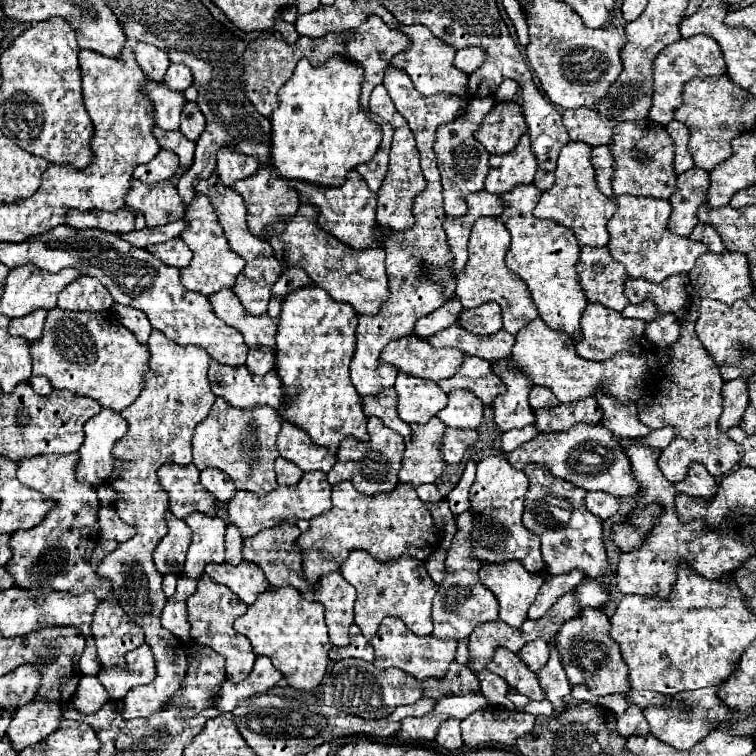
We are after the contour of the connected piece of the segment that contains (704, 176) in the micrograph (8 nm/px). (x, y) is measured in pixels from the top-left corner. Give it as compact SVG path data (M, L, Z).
M700 167L684 171L676 181L678 191L670 197L672 217L668 227L676 235L688 235L696 227L696 211L706 203L710 173Z

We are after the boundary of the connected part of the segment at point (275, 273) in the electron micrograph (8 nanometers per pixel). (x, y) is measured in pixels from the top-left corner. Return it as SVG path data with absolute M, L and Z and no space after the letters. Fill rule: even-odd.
M216 173L210 179L206 179L206 181L198 181L194 187L196 187L198 193L202 193L202 195L206 195L210 199L210 203L212 203L216 215L218 215L218 223L222 225L224 235L226 235L226 239L230 243L230 249L236 251L246 261L246 267L238 275L236 285L234 285L236 297L240 299L240 303L244 305L244 309L250 311L252 315L264 315L266 309L268 309L268 299L272 295L270 293L272 291L272 285L274 285L274 281L282 273L280 259L276 259L270 243L254 237L248 231L248 227L246 227L246 205L244 205L244 199L236 191L232 191L230 187L222 185Z

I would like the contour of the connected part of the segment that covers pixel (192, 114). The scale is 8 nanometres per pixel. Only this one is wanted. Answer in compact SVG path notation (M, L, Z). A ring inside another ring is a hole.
M186 103L184 109L182 109L182 125L180 125L180 131L192 139L192 141L198 141L200 133L204 131L206 127L206 117L204 113L198 109L196 103Z

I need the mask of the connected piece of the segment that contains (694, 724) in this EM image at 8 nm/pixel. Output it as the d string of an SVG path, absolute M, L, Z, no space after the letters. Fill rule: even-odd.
M718 687L682 691L682 693L674 695L682 703L672 703L670 707L646 707L644 717L650 723L650 733L654 737L658 737L660 741L672 745L674 749L690 749L690 747L694 747L700 739L704 739L708 735L708 731L714 729L710 723L730 719L726 705L720 703L720 699L716 697L716 689Z

